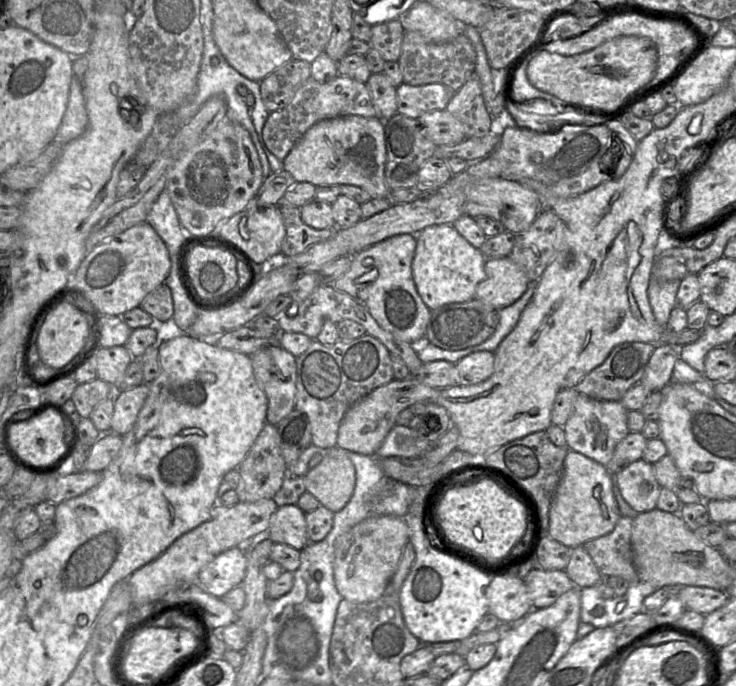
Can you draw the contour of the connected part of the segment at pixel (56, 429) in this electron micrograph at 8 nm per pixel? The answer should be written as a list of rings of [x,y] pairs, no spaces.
[[[53,409],[23,423],[8,428],[12,451],[27,464],[51,468],[64,451],[64,428],[59,414]]]

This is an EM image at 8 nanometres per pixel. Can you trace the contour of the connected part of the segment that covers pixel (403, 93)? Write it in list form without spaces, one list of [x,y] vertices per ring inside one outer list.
[[[403,82],[396,93],[397,112],[417,119],[423,113],[446,109],[455,92],[441,83],[412,86]]]

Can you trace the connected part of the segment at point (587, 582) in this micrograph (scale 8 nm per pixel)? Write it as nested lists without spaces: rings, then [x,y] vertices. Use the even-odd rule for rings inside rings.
[[[583,546],[571,549],[571,557],[565,572],[573,585],[579,589],[595,586],[603,580],[603,576]]]

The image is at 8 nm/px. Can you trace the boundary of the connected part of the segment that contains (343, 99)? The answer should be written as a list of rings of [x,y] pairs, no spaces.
[[[340,74],[328,83],[319,83],[310,77],[297,90],[285,108],[269,113],[262,129],[262,146],[264,144],[282,162],[299,138],[312,125],[321,120],[348,115],[377,117],[367,85]]]

